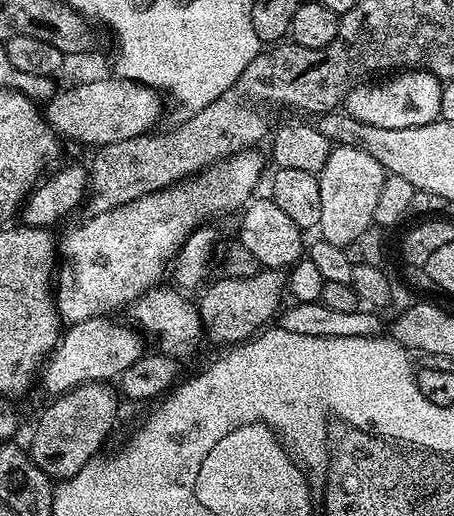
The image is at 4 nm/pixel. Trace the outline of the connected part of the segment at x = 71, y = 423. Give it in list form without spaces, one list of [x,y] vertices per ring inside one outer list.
[[[86,383],[63,395],[54,396],[50,402],[35,423],[29,454],[32,461],[52,481],[62,481],[76,475],[90,459],[102,452],[99,450],[102,449],[107,434],[115,427],[115,414],[119,411],[121,399],[114,386],[107,383]]]

